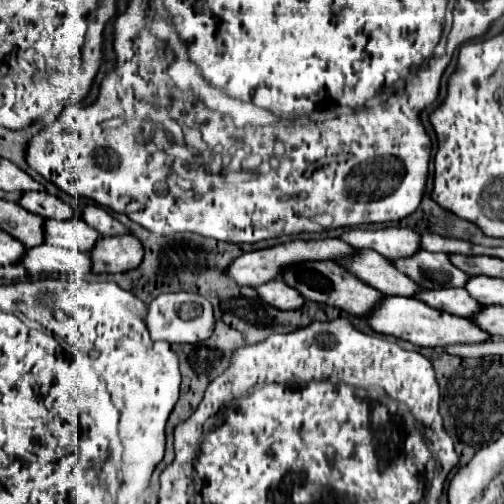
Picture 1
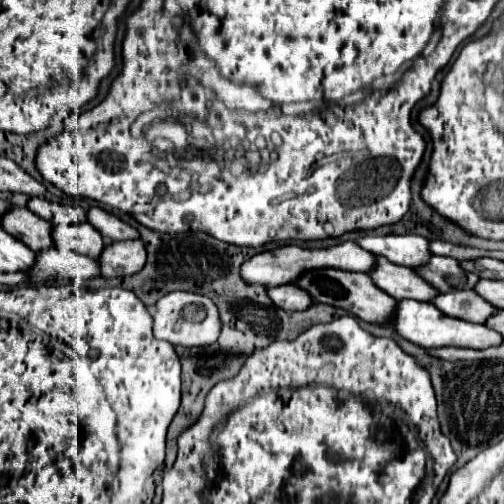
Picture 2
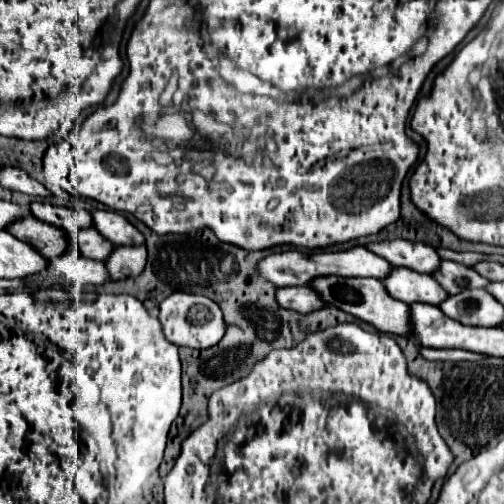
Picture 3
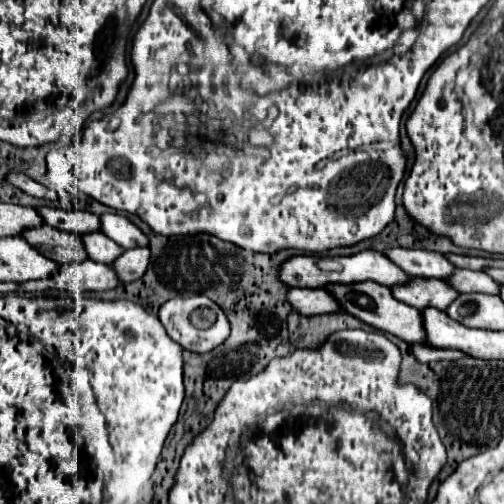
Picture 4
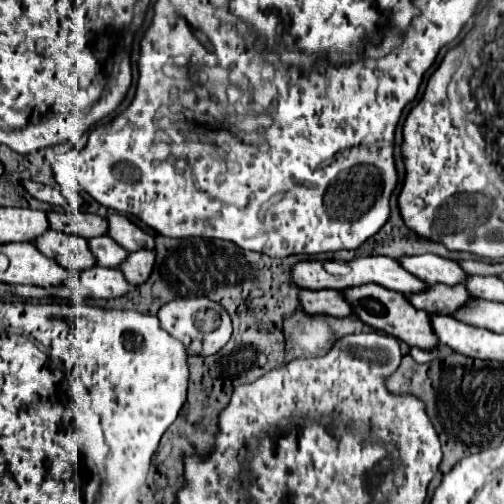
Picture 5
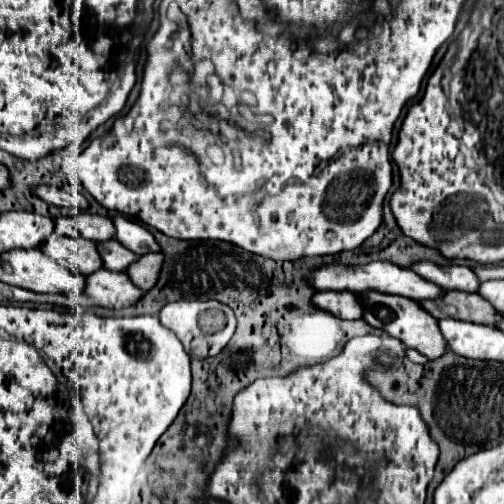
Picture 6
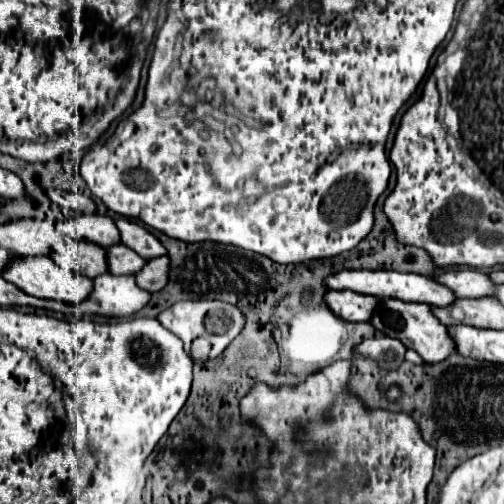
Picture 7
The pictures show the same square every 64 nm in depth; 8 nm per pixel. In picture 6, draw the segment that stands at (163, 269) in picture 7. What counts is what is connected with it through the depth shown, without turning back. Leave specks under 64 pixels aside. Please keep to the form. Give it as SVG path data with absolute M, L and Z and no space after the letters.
M144 254L138 256L138 262L132 264L132 268L128 268L128 276L130 280L140 288L140 290L150 290L156 286L156 280L160 276L160 268L162 268L164 256L158 254Z

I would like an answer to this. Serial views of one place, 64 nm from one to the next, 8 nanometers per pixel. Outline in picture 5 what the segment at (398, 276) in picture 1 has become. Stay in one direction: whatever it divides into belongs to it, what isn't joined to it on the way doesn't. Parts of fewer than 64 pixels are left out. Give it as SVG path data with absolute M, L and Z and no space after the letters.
M434 284L428 292L420 292L416 296L406 296L412 306L426 310L430 314L454 314L462 306L468 304L470 292L464 286L444 286Z

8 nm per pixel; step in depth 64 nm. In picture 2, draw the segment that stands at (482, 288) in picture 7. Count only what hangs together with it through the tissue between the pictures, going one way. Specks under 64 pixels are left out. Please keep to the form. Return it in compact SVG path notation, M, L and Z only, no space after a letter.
M362 236L356 242L364 250L408 268L420 268L422 264L428 264L428 258L432 256L428 240L422 236Z

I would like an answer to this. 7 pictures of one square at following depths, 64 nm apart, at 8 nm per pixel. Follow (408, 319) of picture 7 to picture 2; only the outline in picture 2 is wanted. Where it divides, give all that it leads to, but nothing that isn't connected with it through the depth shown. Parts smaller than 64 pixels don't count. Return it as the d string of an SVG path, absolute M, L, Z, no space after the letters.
M334 268L328 270L312 270L312 272L304 272L304 276L300 276L300 280L296 282L300 288L304 288L314 302L322 302L322 304L330 304L336 308L342 308L346 312L350 312L352 316L370 322L370 324L388 324L394 318L394 312L398 308L398 302L384 294L368 274L354 274L354 272L338 272Z

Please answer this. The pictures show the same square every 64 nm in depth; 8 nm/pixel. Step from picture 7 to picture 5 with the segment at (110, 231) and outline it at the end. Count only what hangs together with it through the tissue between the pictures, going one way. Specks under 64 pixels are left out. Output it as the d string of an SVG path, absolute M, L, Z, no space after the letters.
M50 212L48 220L50 220L52 230L64 232L64 234L76 234L82 238L96 238L96 236L108 234L108 220L98 214Z

